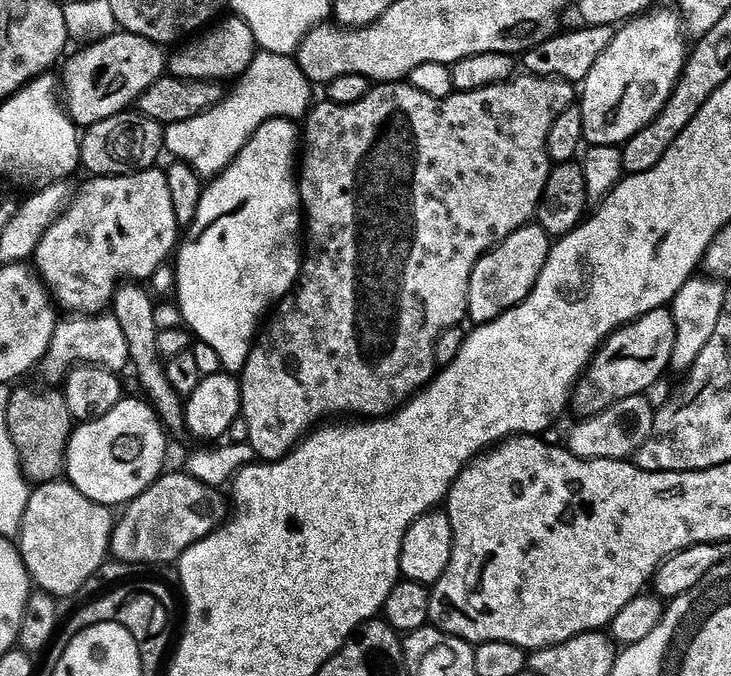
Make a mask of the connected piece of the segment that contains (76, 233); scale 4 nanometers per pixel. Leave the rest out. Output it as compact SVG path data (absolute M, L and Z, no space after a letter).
M157 166L122 176L93 177L89 181L80 194L71 199L55 225L43 235L32 257L35 271L42 280L47 276L64 276L64 280L56 280L52 285L51 293L62 310L82 316L101 315L109 307L122 276L138 282L150 280L169 261L168 256L175 253L180 242L180 227L165 169Z

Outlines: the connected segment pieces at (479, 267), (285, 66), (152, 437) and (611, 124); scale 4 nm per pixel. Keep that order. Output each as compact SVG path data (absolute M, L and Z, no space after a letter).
M533 222L511 232L505 240L500 241L488 255L472 268L470 292L468 299L467 319L473 325L488 324L497 320L504 312L518 306L532 293L536 279L546 266L546 258L550 247L550 237L543 231L539 223Z
M259 51L234 85L229 95L227 93L203 114L167 125L164 134L167 151L172 151L177 161L190 164L201 177L219 176L266 121L276 118L293 122L305 119L314 102L313 85L295 59L289 56Z
M147 399L117 402L105 416L77 423L64 450L66 480L86 498L109 509L125 506L165 475L169 433Z
M658 11L626 22L582 84L580 113L584 140L591 147L620 148L627 144L657 119L682 77L688 57L683 22L675 11Z

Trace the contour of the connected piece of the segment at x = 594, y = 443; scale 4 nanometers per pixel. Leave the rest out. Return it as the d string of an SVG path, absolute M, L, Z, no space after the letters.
M649 393L631 396L599 415L579 421L566 441L569 451L584 460L607 462L631 459L654 434L656 404L651 398Z

